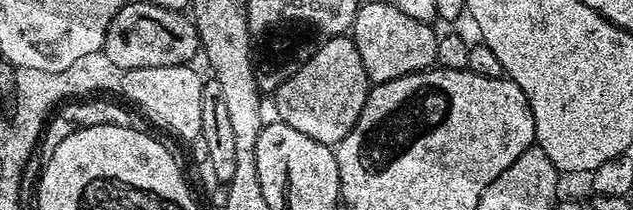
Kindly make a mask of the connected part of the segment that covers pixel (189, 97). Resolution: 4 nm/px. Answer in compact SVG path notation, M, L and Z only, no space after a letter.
M190 64L164 68L132 68L121 75L122 94L155 126L155 131L163 130L182 142L197 143L202 137L200 100L204 78L194 68Z

